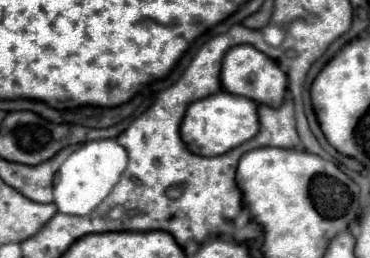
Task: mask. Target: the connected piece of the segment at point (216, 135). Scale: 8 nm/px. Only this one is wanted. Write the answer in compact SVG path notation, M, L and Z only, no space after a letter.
M219 91L209 97L203 97L195 103L189 105L183 125L181 125L181 135L187 147L205 157L215 157L223 155L241 143L249 141L255 137L259 131L259 117L257 117L257 103L249 97L239 97L229 91Z

